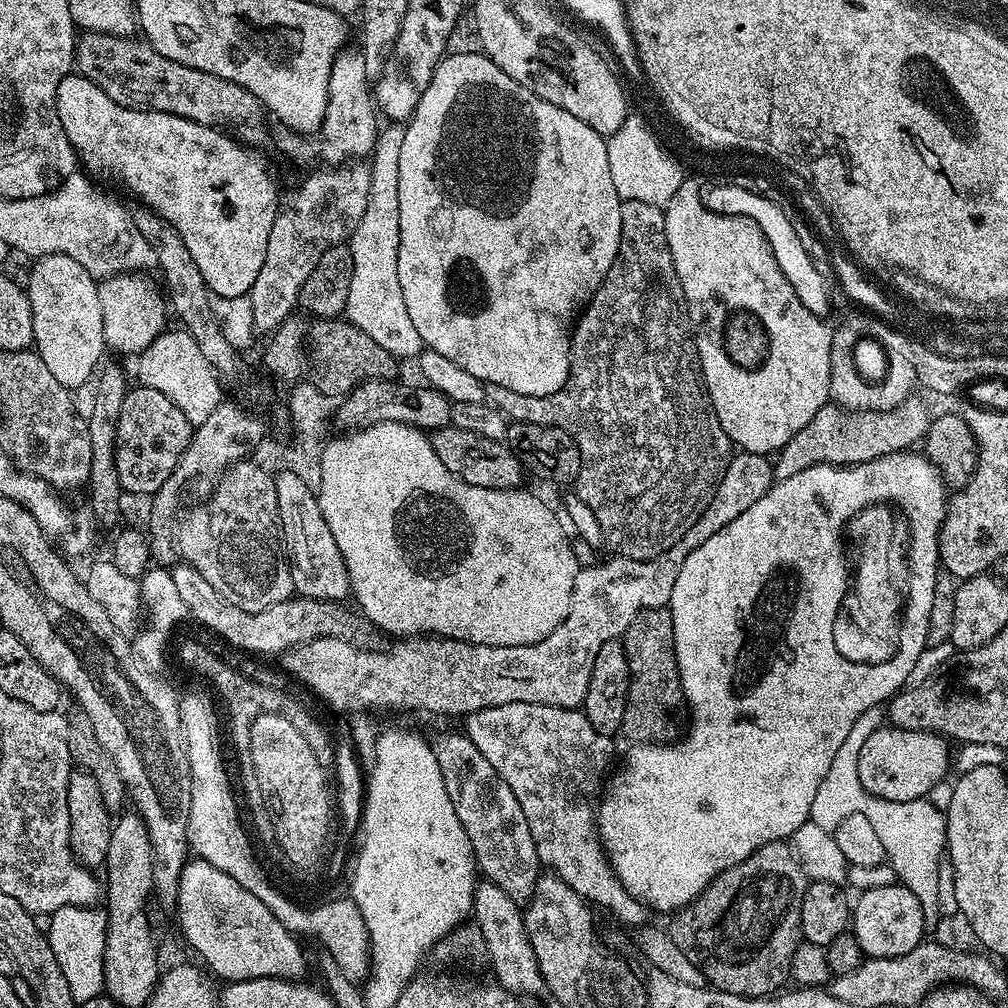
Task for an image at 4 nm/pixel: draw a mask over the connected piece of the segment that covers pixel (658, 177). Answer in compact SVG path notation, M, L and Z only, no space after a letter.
M630 114L614 135L607 137L607 142L610 178L614 178L614 190L618 190L621 201L633 200L666 206L670 198L678 194L678 186L682 186L686 179L685 169L672 152L673 157L656 141L655 134L648 129L642 117Z

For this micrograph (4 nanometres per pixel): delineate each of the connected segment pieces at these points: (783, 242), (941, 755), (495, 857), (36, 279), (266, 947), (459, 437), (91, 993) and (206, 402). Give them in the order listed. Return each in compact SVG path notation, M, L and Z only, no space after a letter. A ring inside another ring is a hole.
M724 183L718 186L709 187L704 194L705 204L712 213L720 213L723 216L748 217L758 223L766 237L775 261L779 269L786 274L786 280L790 282L798 295L798 300L806 310L810 310L815 316L827 317L830 310L830 290L828 282L818 270L810 258L803 240L800 238L795 226L789 216L763 193L752 192L738 185Z
M881 726L862 742L862 754L858 754L858 782L870 794L886 798L890 802L914 802L927 797L934 786L950 772L949 741L934 732L902 730Z
M444 732L432 738L430 743L439 770L442 771L446 792L454 803L454 812L470 838L477 869L489 883L505 891L515 904L527 905L533 896L537 878L541 875L542 865L530 826L527 825L526 814L498 770L490 765L468 736L456 732Z
M66 254L38 256L31 264L26 291L32 311L34 351L64 388L77 390L88 379L88 383L93 379L101 363L100 355L106 352L97 277L82 270L82 266Z
M192 858L184 865L184 869L180 875L180 885L178 886L178 894L176 895L174 915L180 919L180 932L184 935L189 946L212 967L213 973L211 972L211 975L213 977L221 976L221 981L235 982L238 980L262 980L267 978L270 980L291 980L296 982L303 977L300 976L304 972L304 952L300 949L299 944L301 941L293 933L288 932L286 926L282 926L282 922L278 922L278 918L274 918L274 914L270 914L270 910L266 910L266 906L262 906L262 902L258 902L258 898L254 898L254 894L250 894L250 890L245 890L242 886L238 886L238 882L234 882L234 878L230 878L230 874L222 874L222 870L210 866L210 862L199 858Z
M454 427L438 428L431 433L430 439L434 446L434 454L438 454L438 462L450 470L462 482L470 486L482 486L483 488L497 488L498 490L516 490L526 477L526 469L517 456L511 452L504 440L494 438L482 438L482 434L470 434L470 430L458 430Z
M62 906L62 910L51 913L47 917L46 935L50 942L50 950L54 950L54 958L58 958L58 966L70 985L70 994L74 994L77 1005L83 1006L86 1001L104 992L104 951L106 950L106 930L108 914L99 907Z
M165 330L160 333L158 338L154 338L154 342L150 342L150 346L146 346L146 350L139 353L137 360L140 361L136 364L136 372L140 375L139 383L143 387L159 390L161 394L166 394L166 398L170 398L170 402L174 402L174 406L178 406L178 410L182 410L182 414L186 414L188 421L195 426L206 422L206 418L210 418L210 414L214 414L218 397L216 397L216 388L212 383L218 379L218 373L206 360L206 356L201 353L191 334L185 330L177 331Z

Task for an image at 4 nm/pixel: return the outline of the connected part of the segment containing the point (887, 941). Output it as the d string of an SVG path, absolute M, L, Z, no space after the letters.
M899 882L880 884L877 888L868 888L860 897L855 897L850 912L850 931L862 946L865 957L901 956L910 954L914 946L925 939L922 905L910 890Z

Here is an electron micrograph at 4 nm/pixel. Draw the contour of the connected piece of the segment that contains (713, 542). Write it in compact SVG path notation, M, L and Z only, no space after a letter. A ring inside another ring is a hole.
M912 450L899 453L899 460L908 464L913 463L918 468L918 472L902 473L901 480L896 480L895 457L893 455L878 456L875 460L865 464L851 466L815 464L813 468L807 468L794 474L794 478L776 480L770 491L762 494L762 498L758 498L758 502L754 502L754 506L750 506L750 510L738 514L738 518L734 518L734 522L730 522L730 526L722 526L722 530L718 530L718 534L710 534L710 538L706 538L706 542L702 542L702 546L694 549L686 558L686 562L682 562L682 570L678 570L678 578L674 582L674 590L670 594L667 608L672 611L674 618L674 650L676 651L686 708L690 713L690 723L687 725L686 735L679 742L671 744L637 743L633 747L636 749L629 754L624 768L618 769L616 773L614 773L615 771L611 773L602 792L604 801L602 799L599 801L596 810L596 831L600 834L600 843L604 845L608 860L612 863L612 869L615 870L624 889L636 900L641 900L653 913L675 914L679 912L681 908L699 898L715 876L738 866L743 860L750 858L758 849L770 842L787 841L796 833L798 826L809 823L808 815L810 814L810 805L814 803L814 794L818 794L818 786L822 786L822 778L826 778L826 770L830 770L830 762L834 762L834 754L838 754L838 746L842 746L842 742L846 742L846 734L850 734L850 730L854 730L854 722L858 722L858 718L862 718L862 714L866 714L866 710L879 708L891 700L908 684L910 670L914 670L914 662L918 662L918 658L924 653L928 643L928 627L930 626L930 610L934 606L936 573L941 571L940 524L944 521L946 507L946 485L941 480L939 472L928 461L927 456L923 454L915 456L914 453L915 451ZM877 502L891 502L906 517L906 531L909 538L906 560L911 569L911 576L908 577L909 602L904 608L906 610L906 627L903 630L901 651L897 654L896 660L893 660L892 663L884 663L881 667L855 668L855 666L839 661L839 656L836 656L836 648L832 648L831 632L829 632L836 603L839 602L842 594L846 594L846 586L850 579L849 561L837 544L838 530L845 528L849 519L856 513Z

